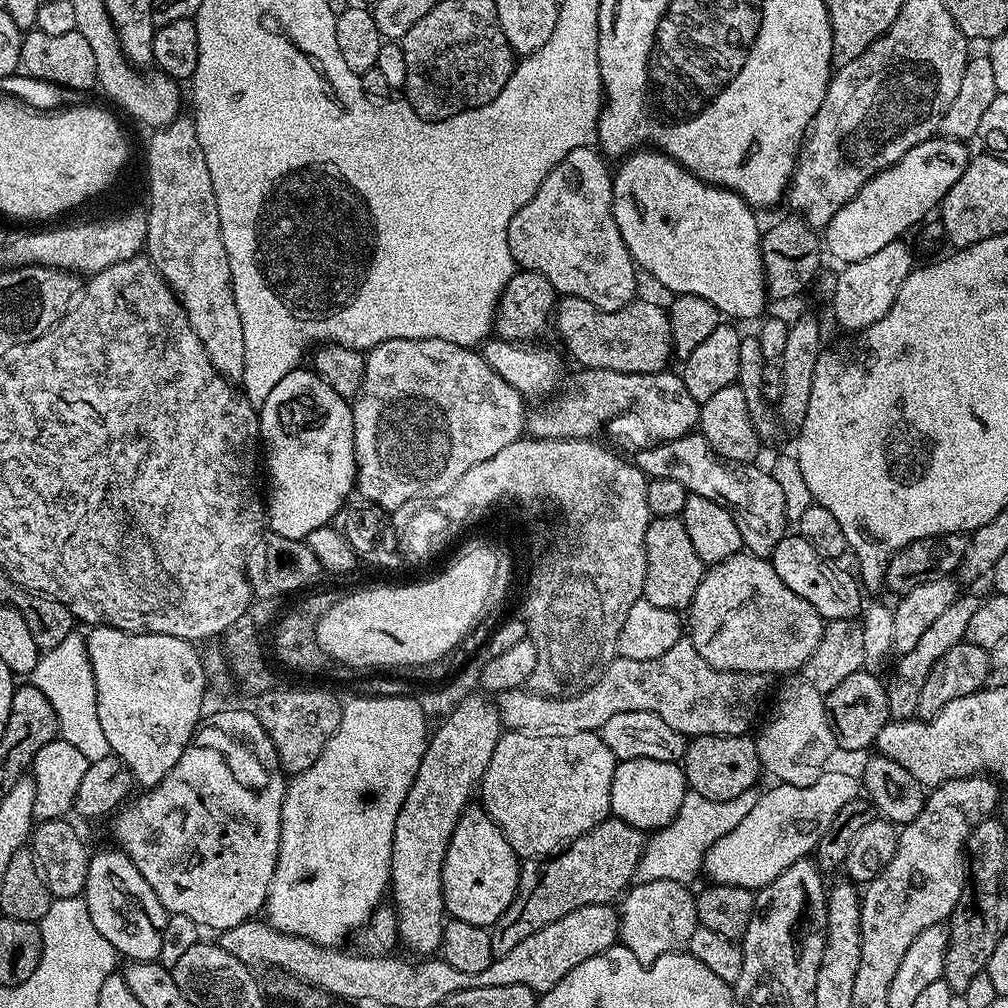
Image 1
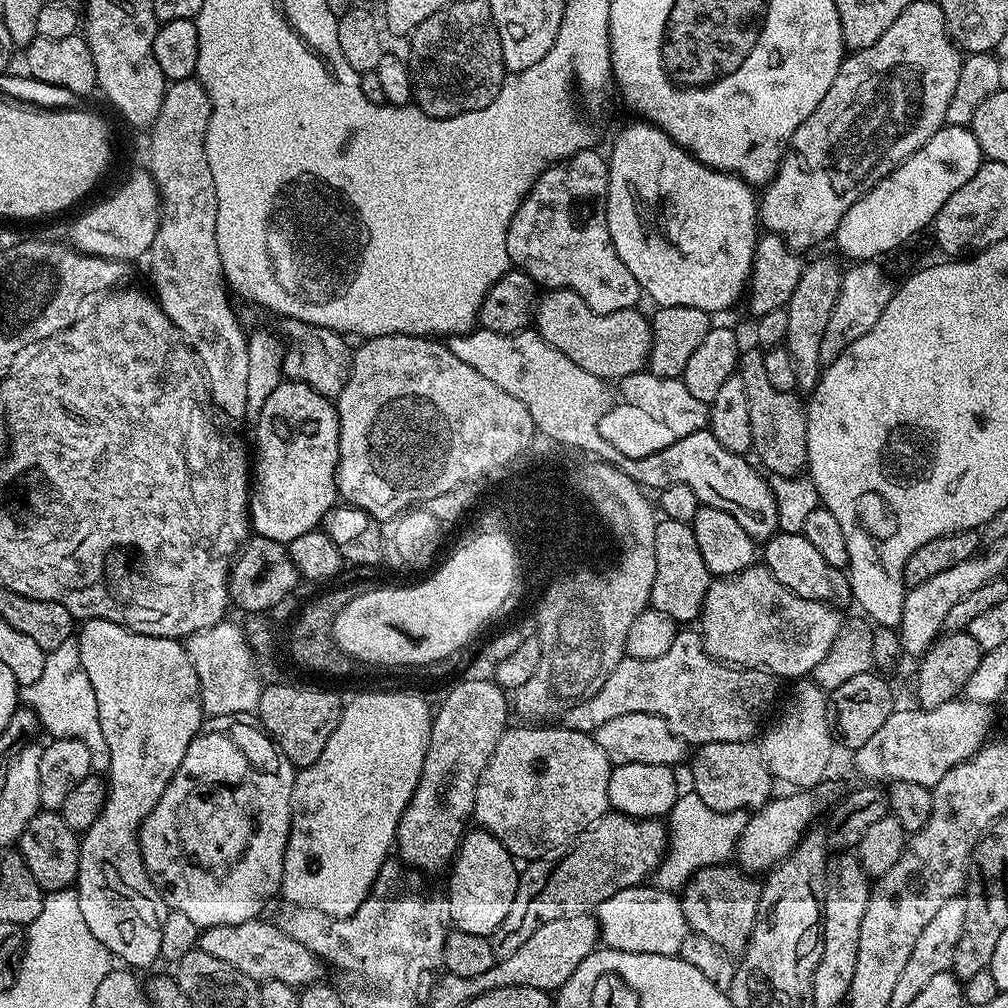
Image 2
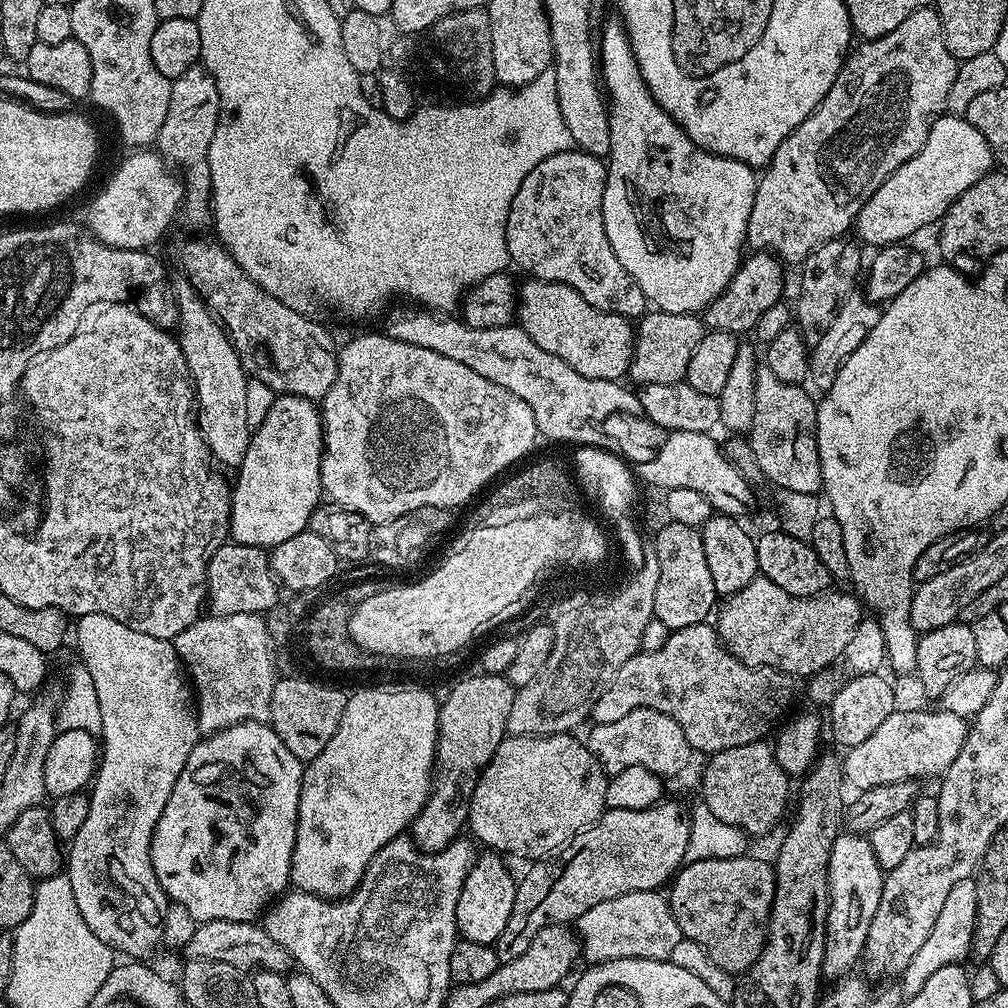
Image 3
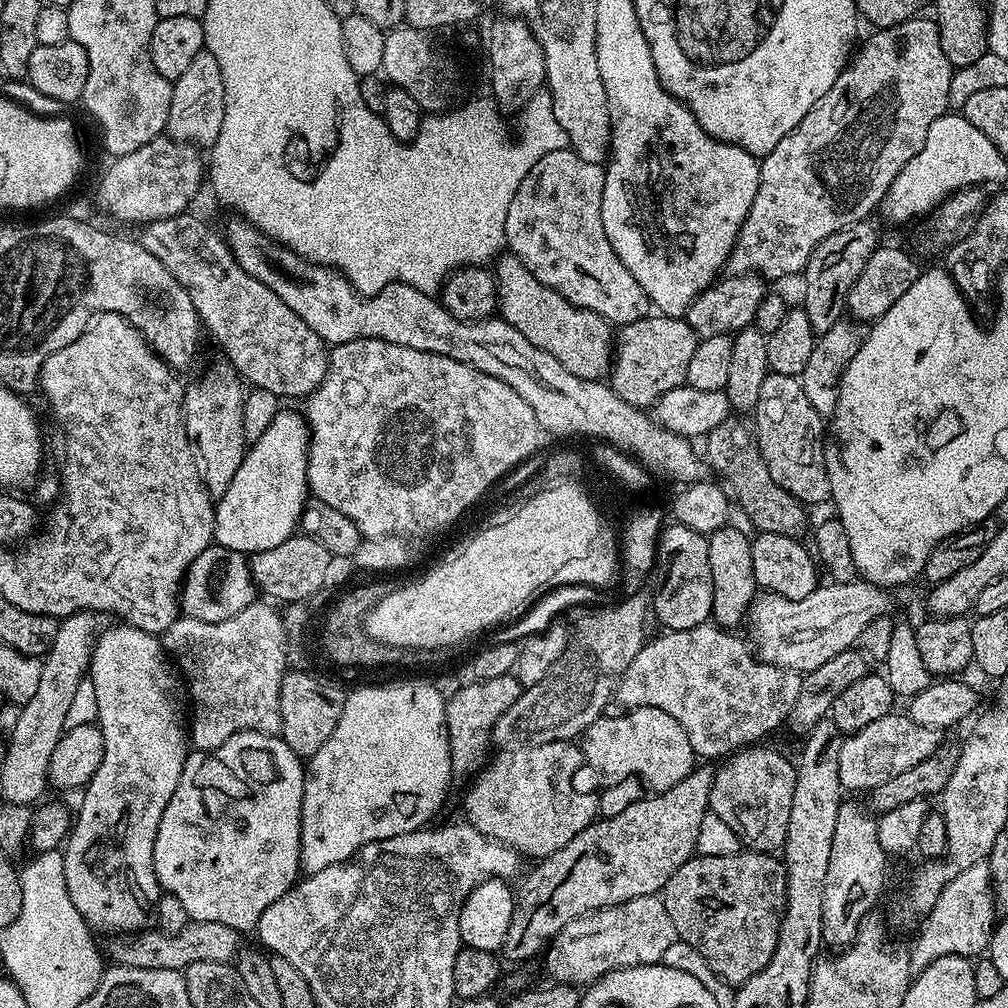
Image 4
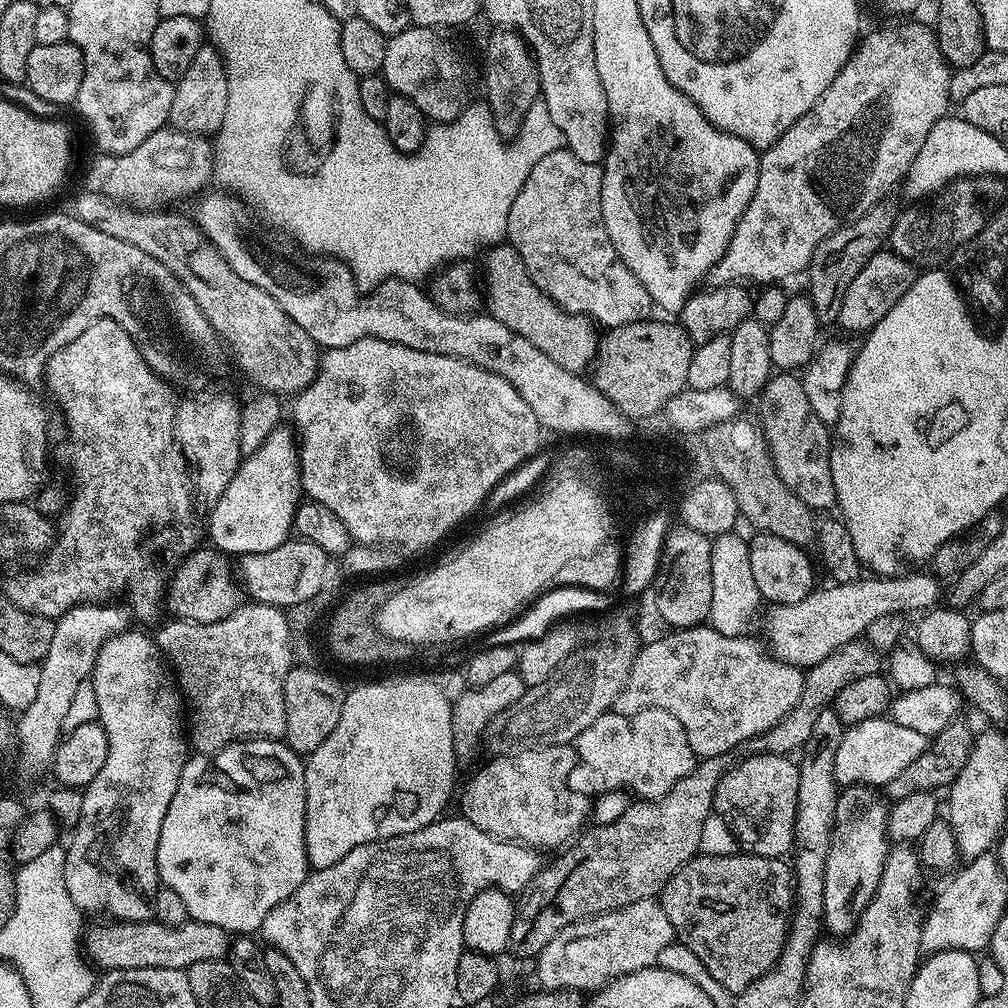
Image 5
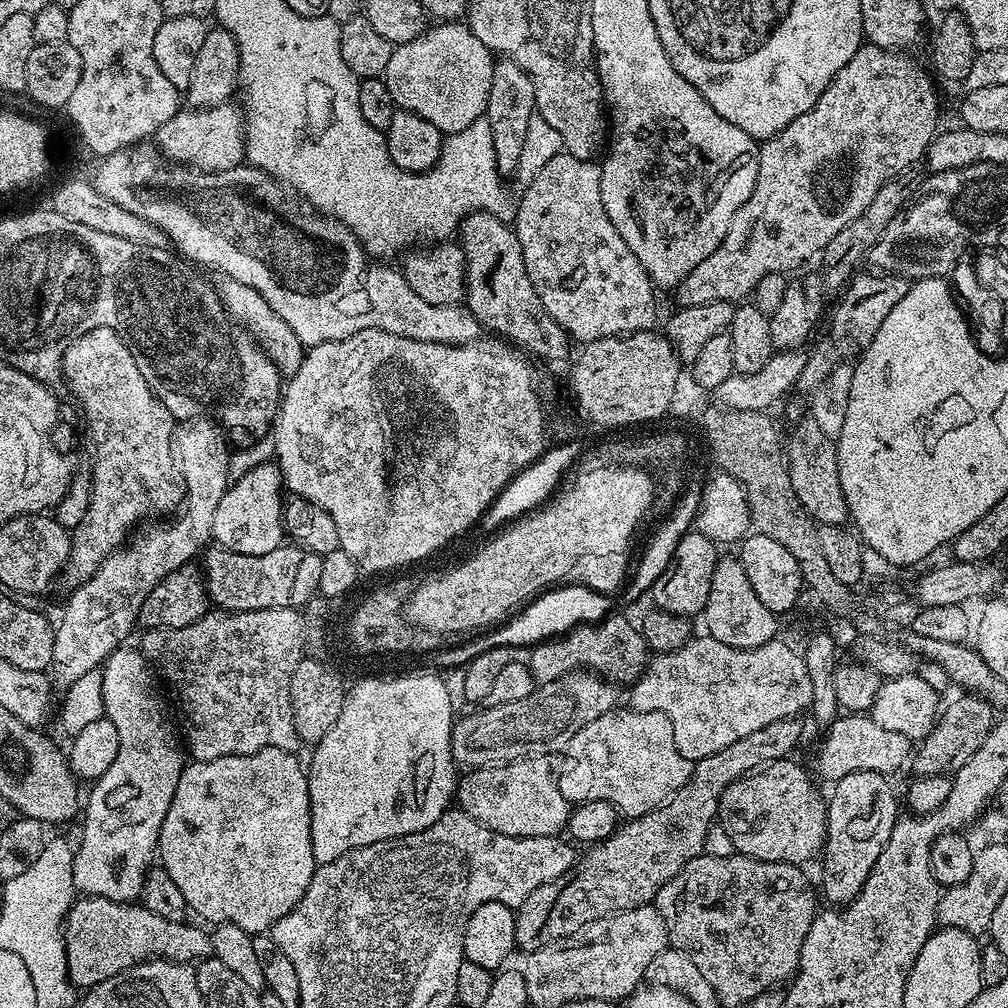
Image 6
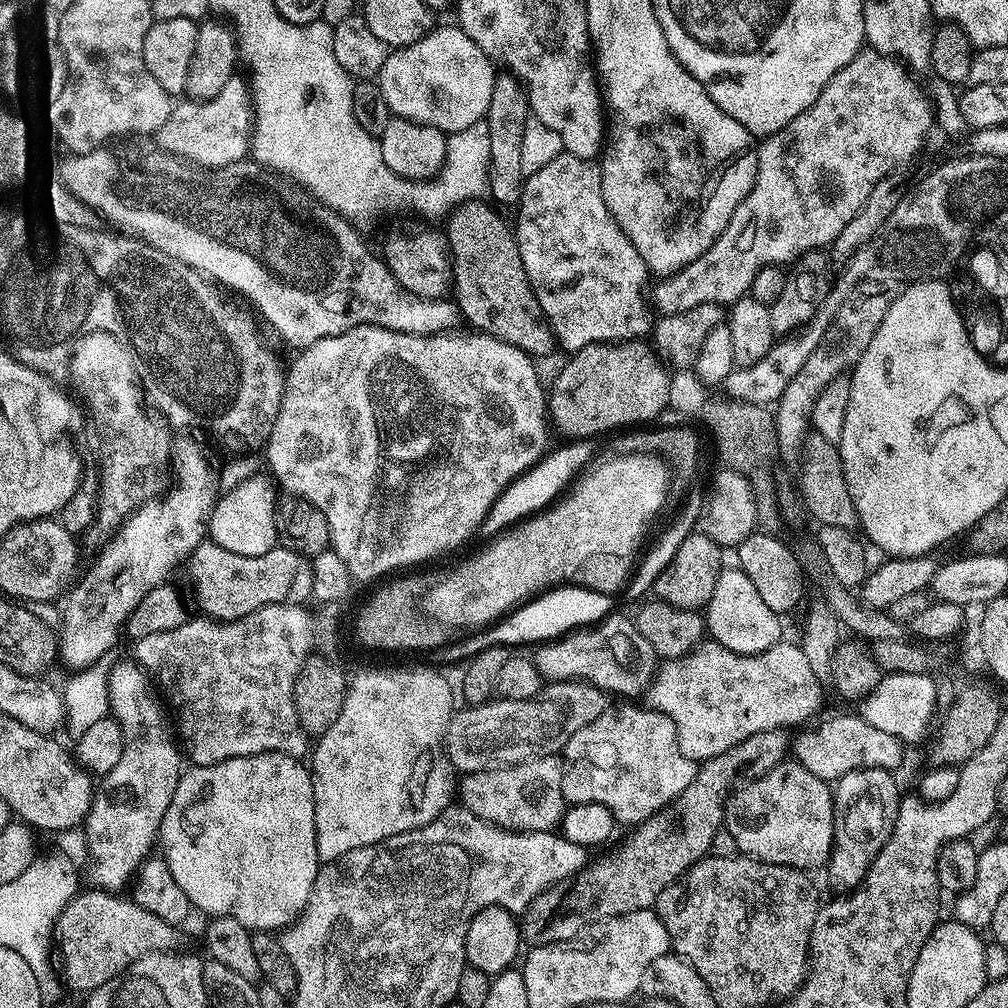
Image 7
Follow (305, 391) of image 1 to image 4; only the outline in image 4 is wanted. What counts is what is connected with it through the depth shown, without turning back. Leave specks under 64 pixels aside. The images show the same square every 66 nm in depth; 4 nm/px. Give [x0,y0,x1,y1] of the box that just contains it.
[215,412,310,554]

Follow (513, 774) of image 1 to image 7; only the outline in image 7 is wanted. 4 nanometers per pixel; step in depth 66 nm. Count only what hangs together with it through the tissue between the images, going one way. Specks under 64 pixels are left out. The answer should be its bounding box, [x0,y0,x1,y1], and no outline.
[458,755,566,832]

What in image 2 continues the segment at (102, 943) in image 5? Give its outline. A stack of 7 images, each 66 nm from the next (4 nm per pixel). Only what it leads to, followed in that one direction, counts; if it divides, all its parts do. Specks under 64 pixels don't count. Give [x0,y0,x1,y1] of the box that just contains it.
[198,918,326,990]

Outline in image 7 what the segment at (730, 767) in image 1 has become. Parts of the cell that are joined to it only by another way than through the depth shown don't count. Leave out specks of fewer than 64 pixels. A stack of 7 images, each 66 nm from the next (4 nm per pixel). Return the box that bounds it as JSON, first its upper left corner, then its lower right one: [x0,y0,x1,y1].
[724,762,834,869]

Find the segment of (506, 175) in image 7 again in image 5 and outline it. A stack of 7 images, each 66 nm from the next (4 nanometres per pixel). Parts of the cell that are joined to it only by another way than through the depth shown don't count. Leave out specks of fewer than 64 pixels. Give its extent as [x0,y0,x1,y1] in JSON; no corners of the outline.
[484,34,541,142]

